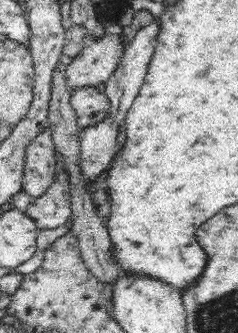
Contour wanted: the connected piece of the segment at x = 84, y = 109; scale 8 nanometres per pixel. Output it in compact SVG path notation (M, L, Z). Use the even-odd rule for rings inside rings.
M95 85L74 87L70 103L79 127L101 123L111 115L110 99Z

